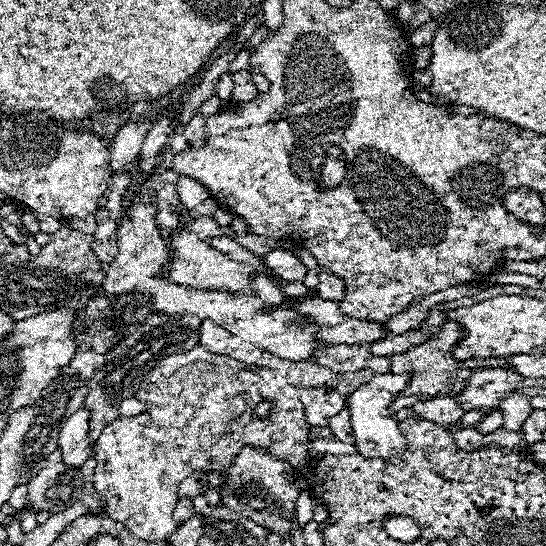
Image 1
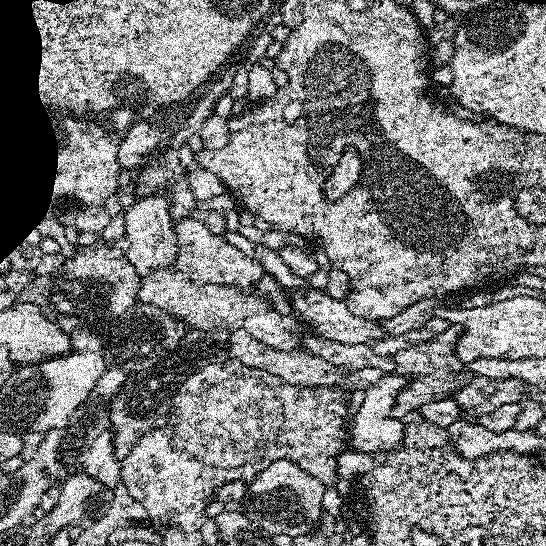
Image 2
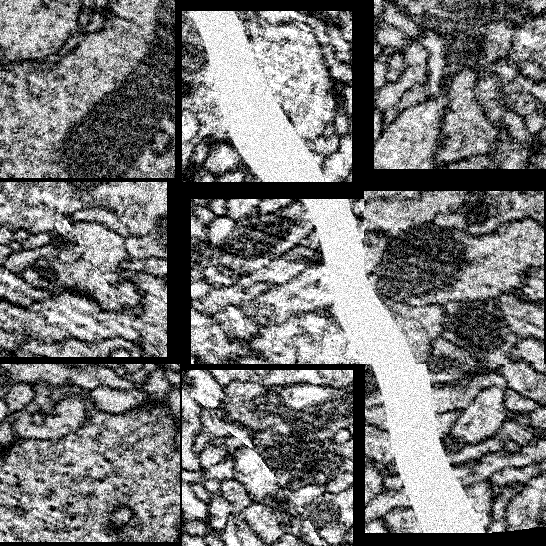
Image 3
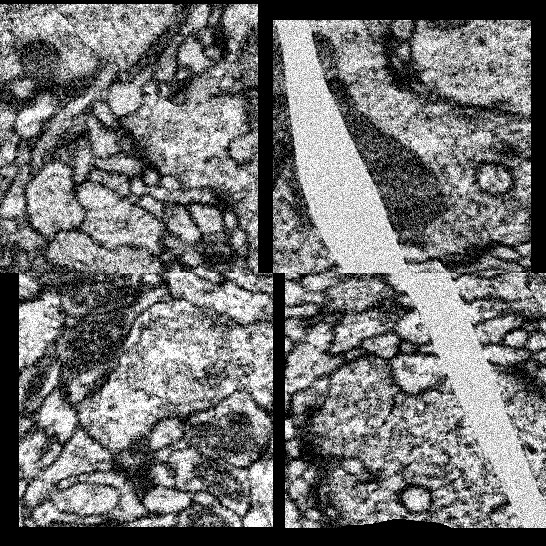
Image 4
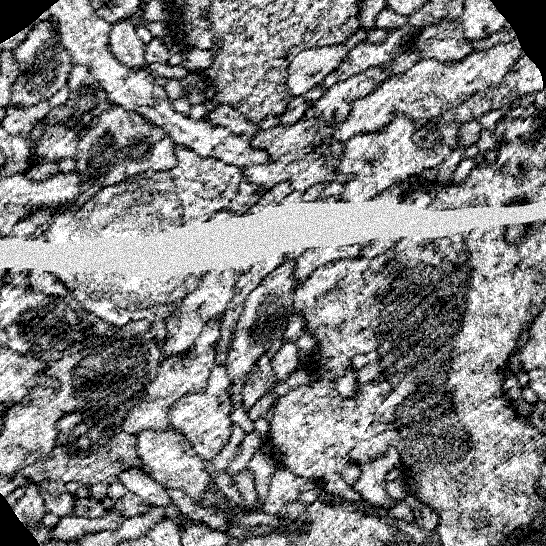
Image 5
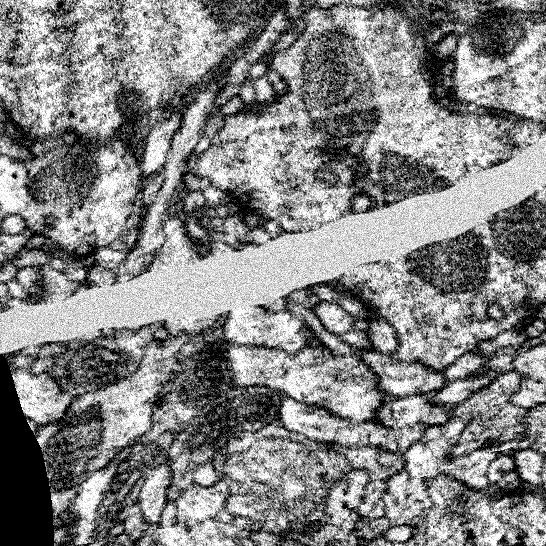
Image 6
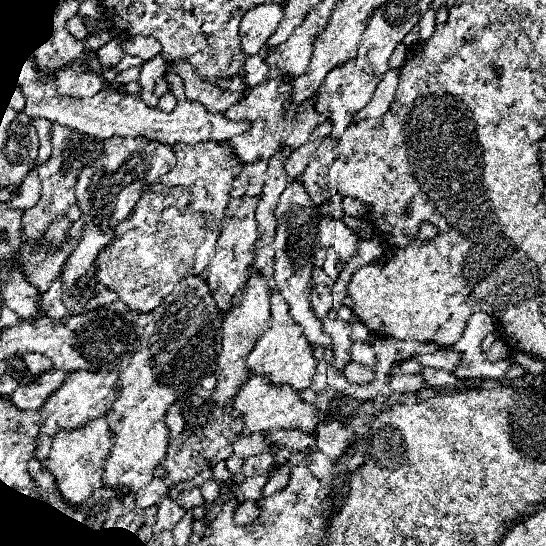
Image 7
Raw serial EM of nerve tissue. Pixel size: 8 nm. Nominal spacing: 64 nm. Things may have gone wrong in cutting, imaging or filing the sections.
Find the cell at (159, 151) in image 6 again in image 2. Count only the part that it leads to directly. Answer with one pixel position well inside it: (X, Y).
(143, 136)

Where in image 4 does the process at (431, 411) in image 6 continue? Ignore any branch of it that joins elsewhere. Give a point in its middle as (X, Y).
(289, 293)

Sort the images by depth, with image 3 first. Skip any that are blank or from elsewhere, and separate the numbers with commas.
3, 7, 5, 4, 2, 1, 6

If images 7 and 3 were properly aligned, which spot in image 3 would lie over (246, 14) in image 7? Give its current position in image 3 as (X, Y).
(110, 416)

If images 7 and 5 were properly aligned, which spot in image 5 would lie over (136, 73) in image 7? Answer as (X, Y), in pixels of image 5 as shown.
(179, 75)

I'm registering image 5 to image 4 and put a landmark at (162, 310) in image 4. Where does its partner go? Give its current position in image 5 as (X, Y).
(152, 314)

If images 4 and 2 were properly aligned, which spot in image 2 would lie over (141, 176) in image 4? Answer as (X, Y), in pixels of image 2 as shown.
(233, 214)

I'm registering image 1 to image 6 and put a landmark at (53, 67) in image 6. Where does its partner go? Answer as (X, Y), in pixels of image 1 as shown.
(31, 51)

